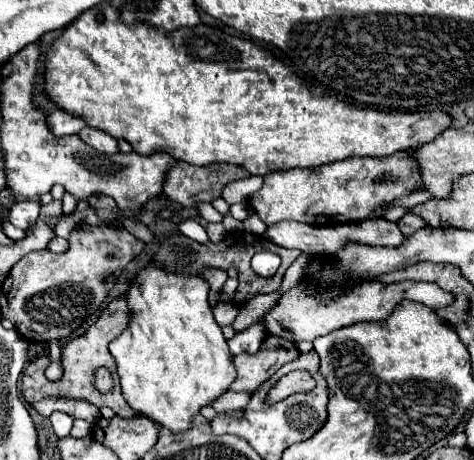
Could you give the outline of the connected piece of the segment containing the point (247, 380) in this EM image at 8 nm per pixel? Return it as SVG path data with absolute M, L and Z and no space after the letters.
M267 339L259 353L255 355L235 355L233 363L237 369L235 385L231 385L231 391L245 391L253 393L263 381L267 381L281 365L287 361L293 361L299 355L297 347L293 343L285 345L281 339Z

